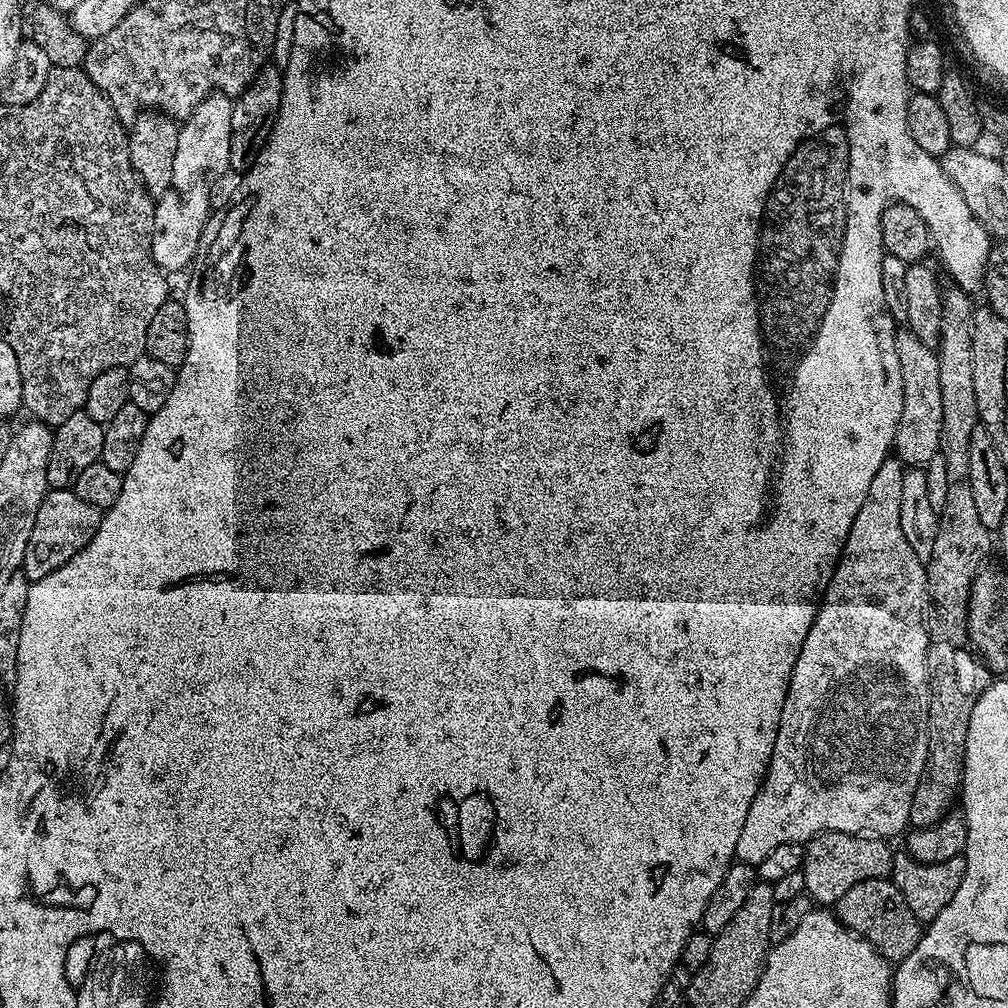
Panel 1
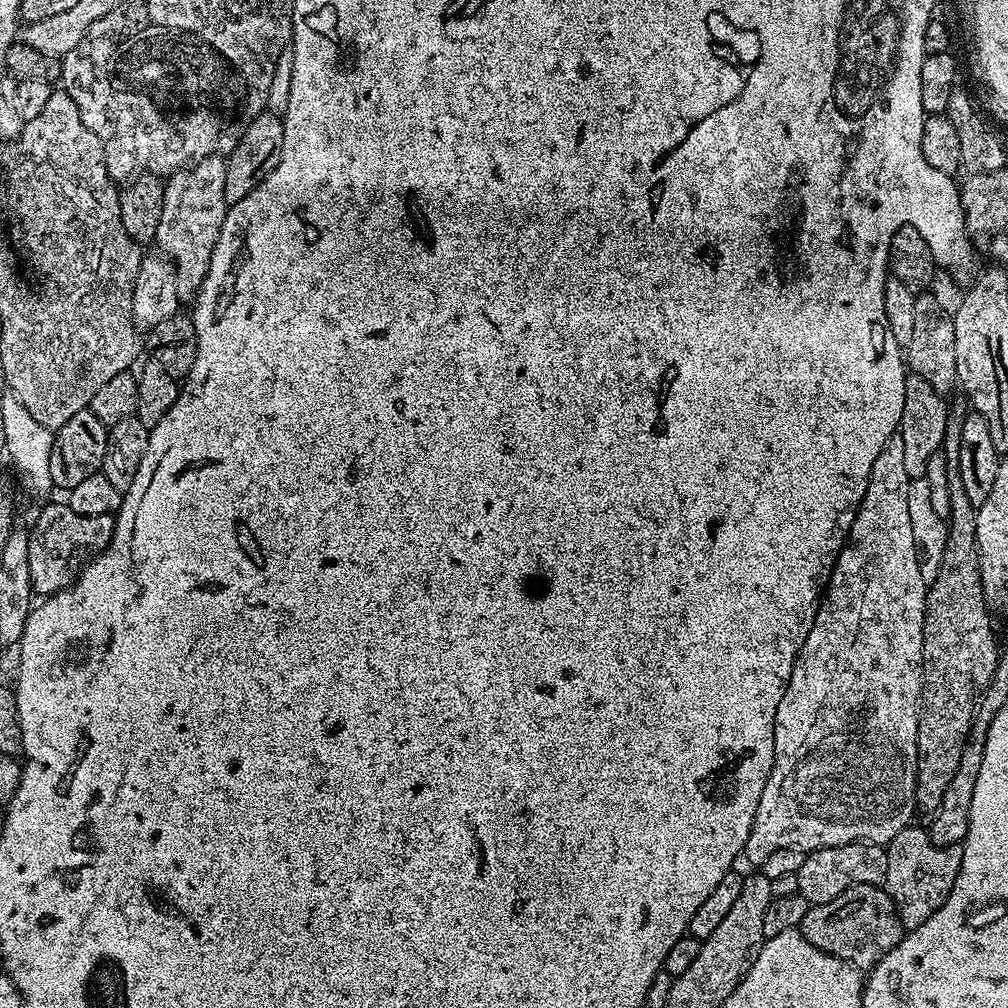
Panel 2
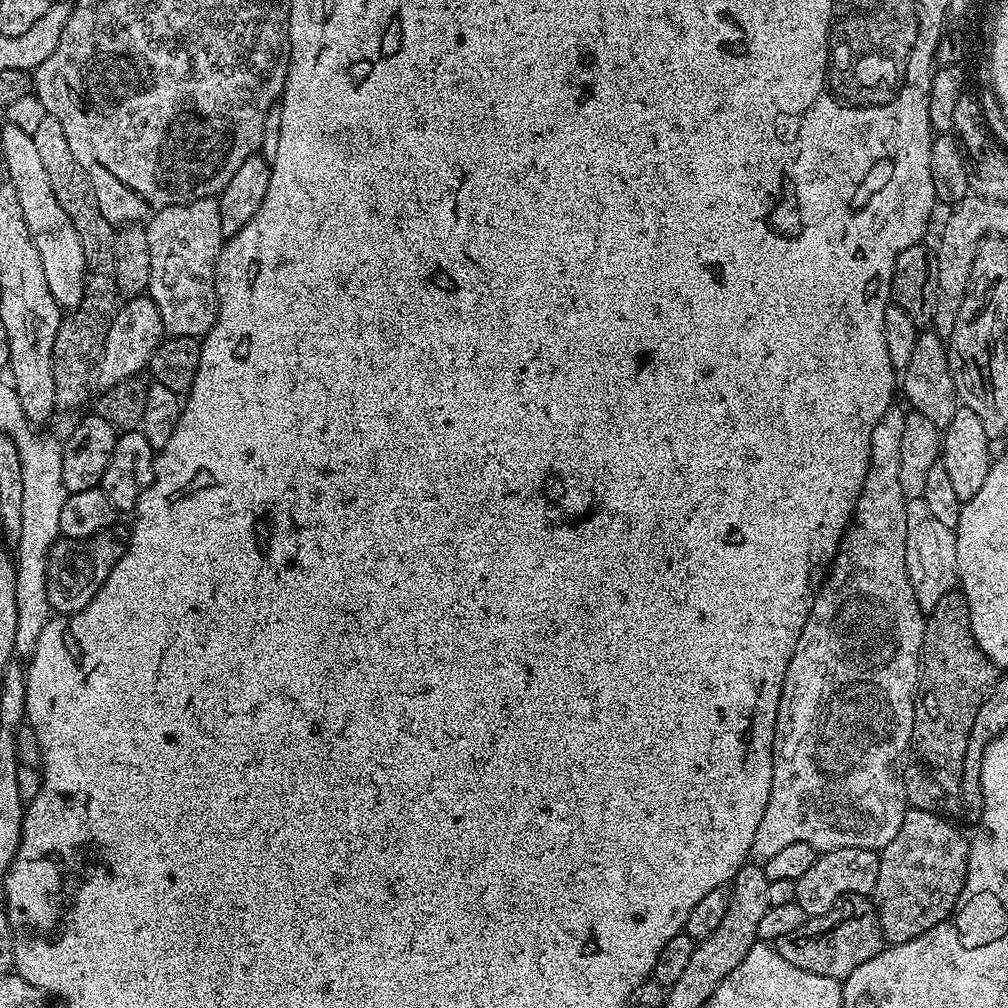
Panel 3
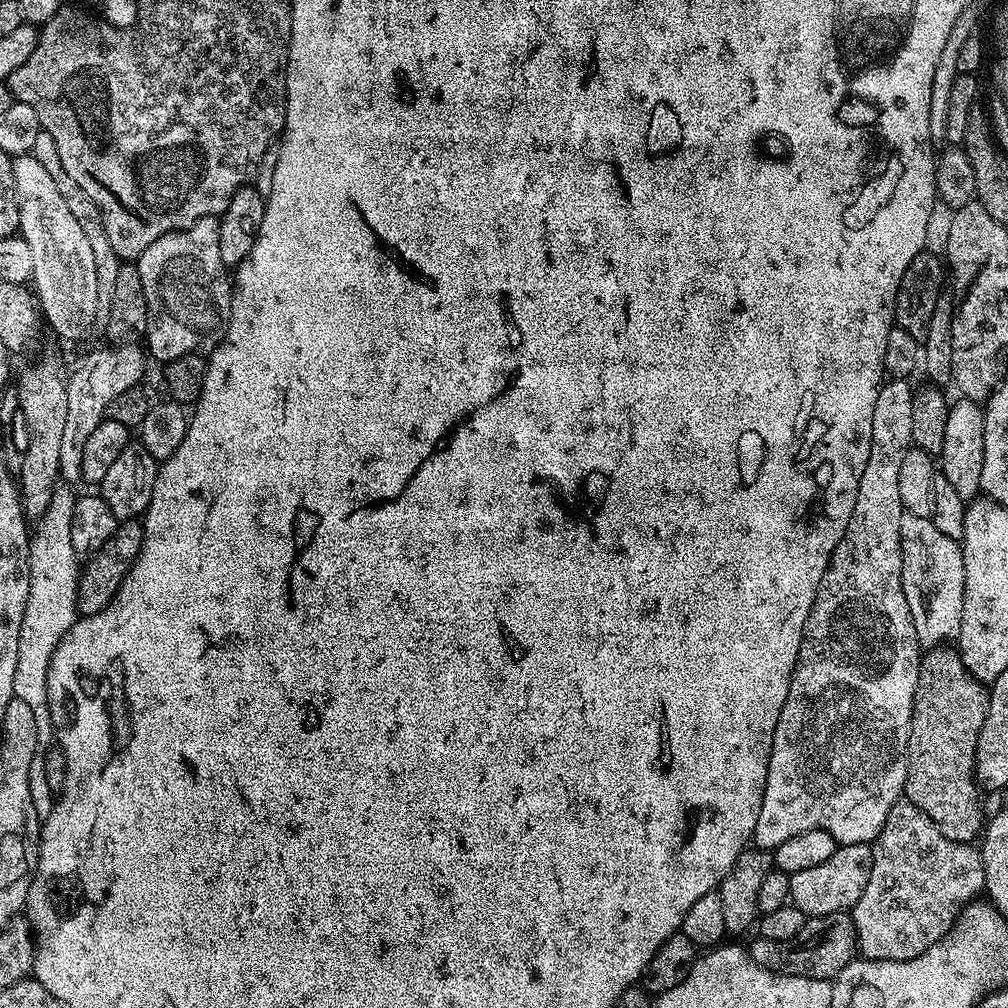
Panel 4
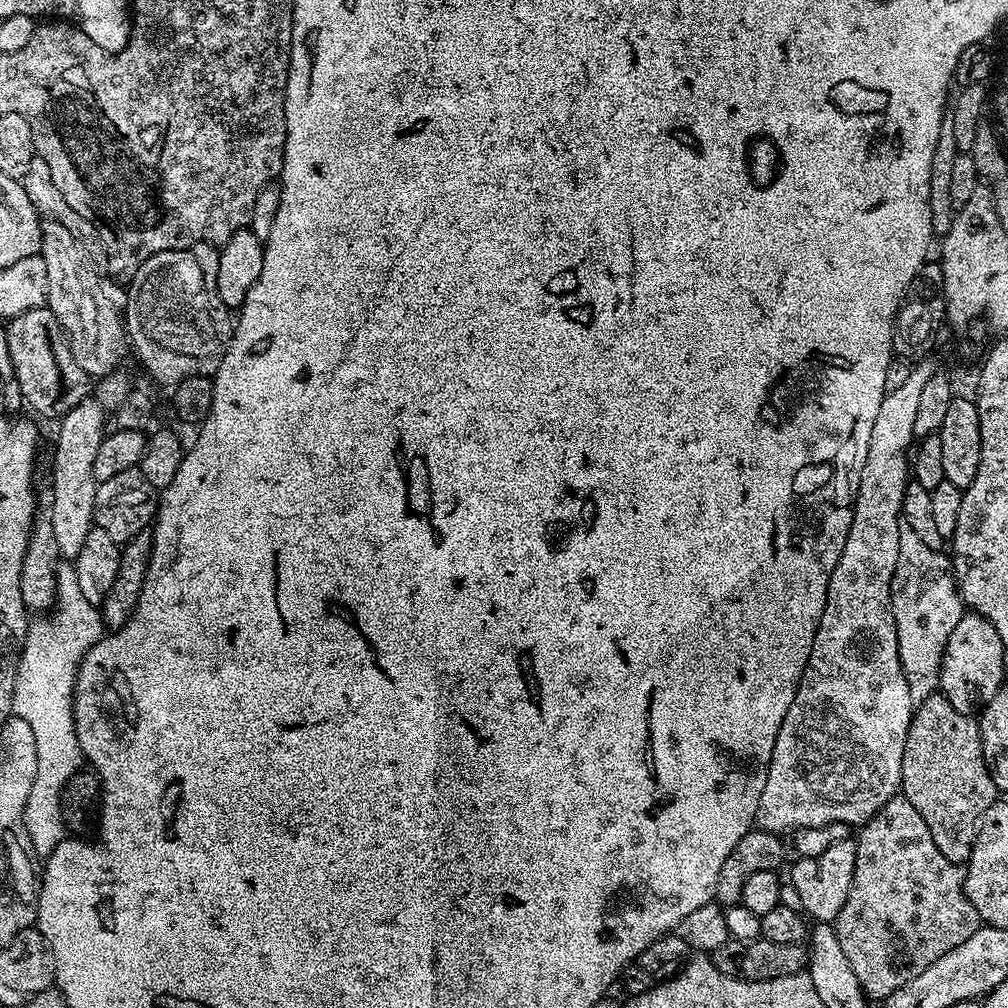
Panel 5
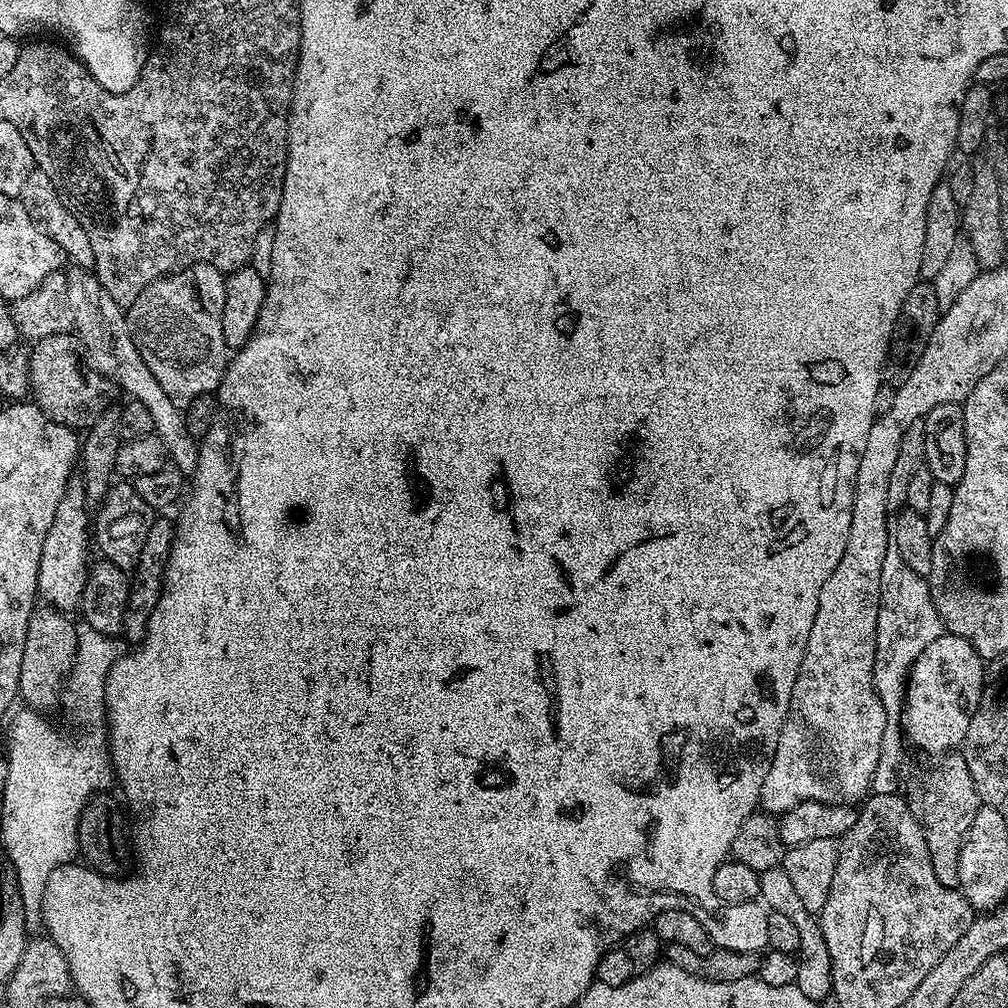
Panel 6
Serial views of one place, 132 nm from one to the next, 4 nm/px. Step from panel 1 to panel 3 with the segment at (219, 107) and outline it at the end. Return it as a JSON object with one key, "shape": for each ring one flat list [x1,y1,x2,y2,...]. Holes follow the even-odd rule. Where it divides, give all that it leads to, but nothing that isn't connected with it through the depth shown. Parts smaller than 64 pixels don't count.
{"shape":[[207,196,201,200,195,200,189,204,175,204,166,206,146,224,148,230,148,249,150,250,150,282,148,283,147,295,151,296,154,306,158,306,158,314,162,318,162,326,168,336,195,336,203,338,214,326,216,321,216,263,220,257,220,252,224,248,226,237,222,234,222,214,220,213,219,199]]}

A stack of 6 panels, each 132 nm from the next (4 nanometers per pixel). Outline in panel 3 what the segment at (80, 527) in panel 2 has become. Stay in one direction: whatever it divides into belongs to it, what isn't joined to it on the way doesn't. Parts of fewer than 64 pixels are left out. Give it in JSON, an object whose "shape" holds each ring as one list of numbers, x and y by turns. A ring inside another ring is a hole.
{"shape":[[127,527,104,528,85,540,57,539,48,556,48,607,53,613,70,617,80,612,98,594,98,590,110,578,110,570,118,566,118,558,128,548,130,535]]}

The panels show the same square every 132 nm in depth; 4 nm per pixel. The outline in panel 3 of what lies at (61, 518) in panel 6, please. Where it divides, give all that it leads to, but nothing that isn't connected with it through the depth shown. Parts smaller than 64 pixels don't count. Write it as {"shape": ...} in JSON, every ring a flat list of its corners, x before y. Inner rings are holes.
{"shape":[[145,294,125,299,116,309,116,316,106,334,105,346,98,363,101,385,117,384,139,377,140,371,143,373,147,369,154,350,165,336,158,306,154,306,151,296]]}

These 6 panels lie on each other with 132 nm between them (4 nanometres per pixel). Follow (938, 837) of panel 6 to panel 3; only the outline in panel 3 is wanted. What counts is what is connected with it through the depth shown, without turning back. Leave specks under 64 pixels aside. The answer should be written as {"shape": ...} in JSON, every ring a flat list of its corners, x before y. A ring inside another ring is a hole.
{"shape":[[956,590,947,592,942,602,938,602,938,606,934,606,934,610,927,613,924,621,924,637,920,651,920,687,916,690,916,717,910,745,910,762,905,763,902,768,904,796,911,807,935,812,945,818,951,817,951,812,961,811,962,766,966,758,966,742,970,738,974,718,980,709,982,693,991,689,997,679,996,665,990,663,986,654,982,654,978,642,974,642,974,634,970,630,970,610,963,595]]}

